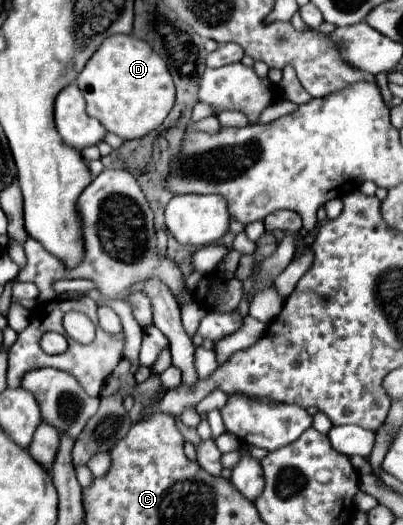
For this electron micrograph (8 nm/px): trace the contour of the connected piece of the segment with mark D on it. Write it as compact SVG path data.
M129 34L109 36L97 48L77 78L77 86L87 100L87 114L97 118L107 132L123 140L141 138L155 130L169 114L175 102L175 84L163 58L151 46Z

